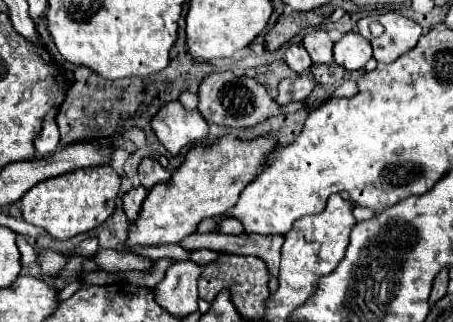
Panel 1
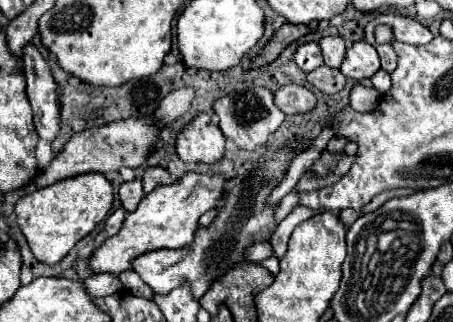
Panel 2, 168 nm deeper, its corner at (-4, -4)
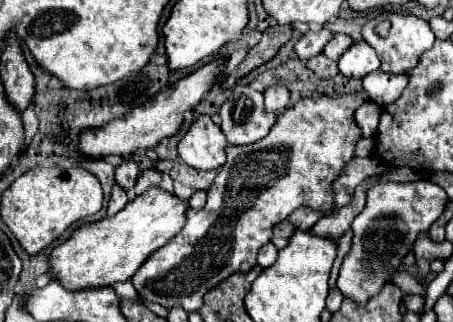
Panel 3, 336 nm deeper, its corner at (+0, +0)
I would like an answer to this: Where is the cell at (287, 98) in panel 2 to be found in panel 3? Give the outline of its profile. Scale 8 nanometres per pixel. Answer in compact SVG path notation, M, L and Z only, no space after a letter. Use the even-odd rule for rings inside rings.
M270 86L264 90L264 104L268 112L282 112L290 104L290 92L284 86Z

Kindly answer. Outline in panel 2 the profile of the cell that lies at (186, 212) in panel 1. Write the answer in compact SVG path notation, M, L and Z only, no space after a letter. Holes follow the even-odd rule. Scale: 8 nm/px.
M186 172L180 180L168 186L156 188L152 194L146 194L138 208L126 216L120 232L108 238L98 250L94 250L90 258L90 268L94 272L110 272L120 274L130 268L130 260L160 248L184 248L192 244L194 234L198 230L198 218L218 208L220 200L226 192L226 176L224 174L200 174Z

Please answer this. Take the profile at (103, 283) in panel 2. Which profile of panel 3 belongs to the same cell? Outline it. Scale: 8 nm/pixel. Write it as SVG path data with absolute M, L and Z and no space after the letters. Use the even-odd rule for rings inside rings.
M126 280L126 282L118 282L118 284L114 284L112 288L116 290L116 294L118 294L122 300L132 300L132 302L144 304L144 302L140 300L140 296L138 296L138 292L136 292L136 288L132 286L130 280Z

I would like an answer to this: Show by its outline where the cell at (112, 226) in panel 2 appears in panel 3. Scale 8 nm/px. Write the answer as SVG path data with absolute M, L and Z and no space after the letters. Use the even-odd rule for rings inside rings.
M114 184L114 188L112 188L112 198L110 198L110 204L108 204L108 216L112 216L112 212L122 210L126 204L128 204L128 194L126 194L126 190L120 188L118 184Z

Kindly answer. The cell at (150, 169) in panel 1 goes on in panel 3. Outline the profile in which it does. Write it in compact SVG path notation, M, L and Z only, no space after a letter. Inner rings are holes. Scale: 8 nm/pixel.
M150 168L150 170L144 170L144 172L138 176L134 190L136 190L136 194L146 192L148 188L162 188L162 190L166 190L166 192L174 192L174 186L172 186L172 184L174 184L174 180L172 180L168 174L162 174L162 172Z

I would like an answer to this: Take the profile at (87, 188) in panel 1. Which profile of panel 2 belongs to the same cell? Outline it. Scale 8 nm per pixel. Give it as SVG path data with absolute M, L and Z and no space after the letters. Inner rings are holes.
M92 172L34 190L18 200L14 212L18 214L18 226L22 228L34 256L44 264L56 264L74 248L78 240L88 236L96 224L108 216L112 202L112 182L104 174Z

